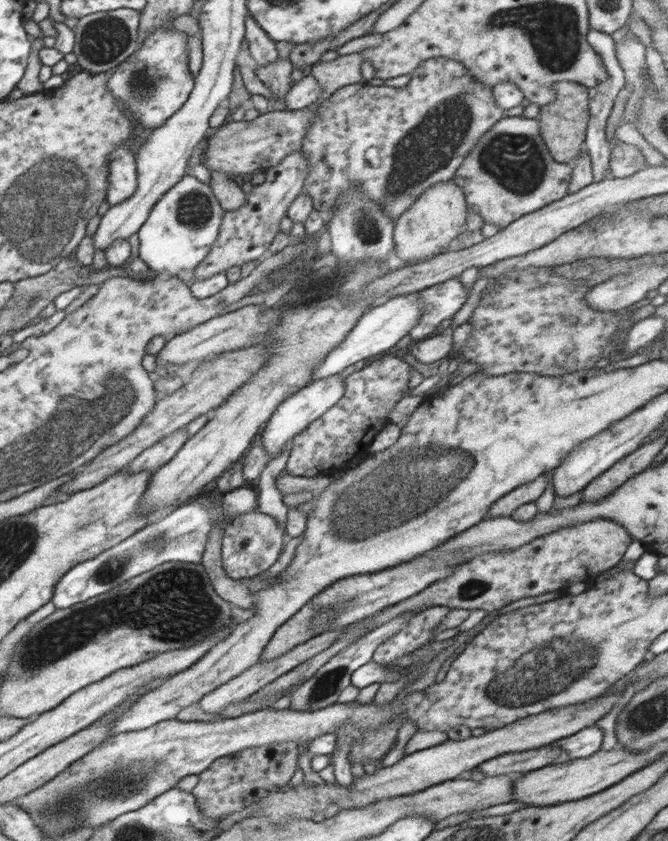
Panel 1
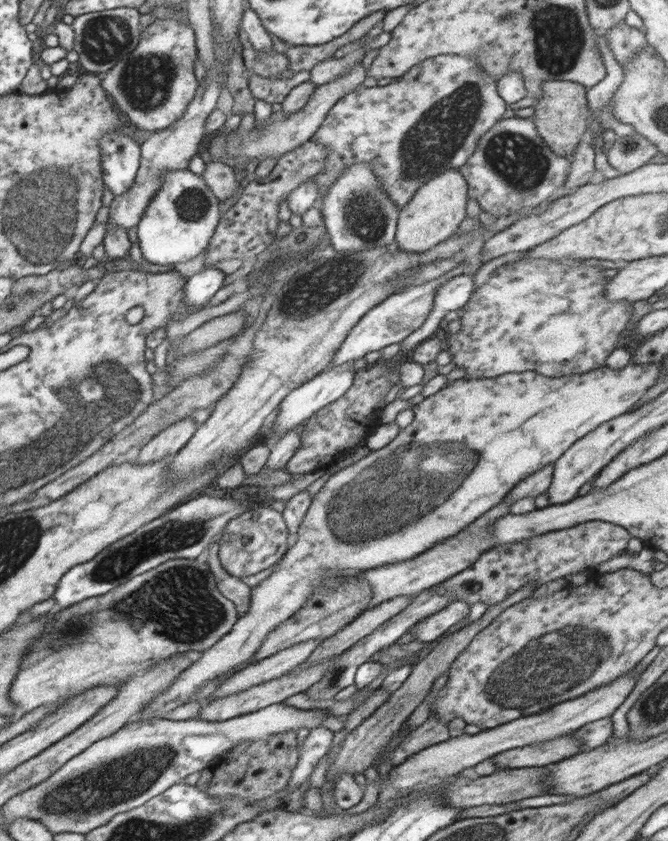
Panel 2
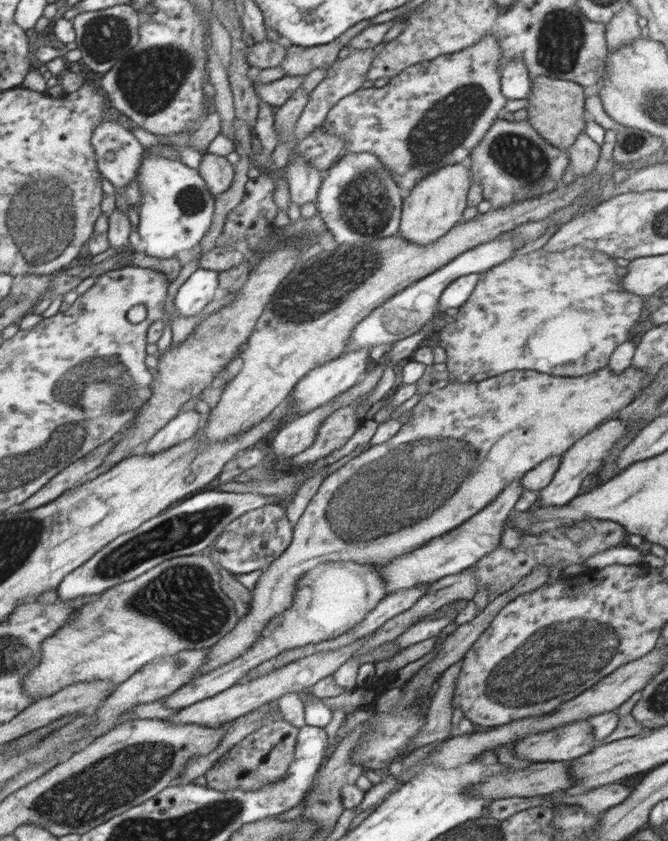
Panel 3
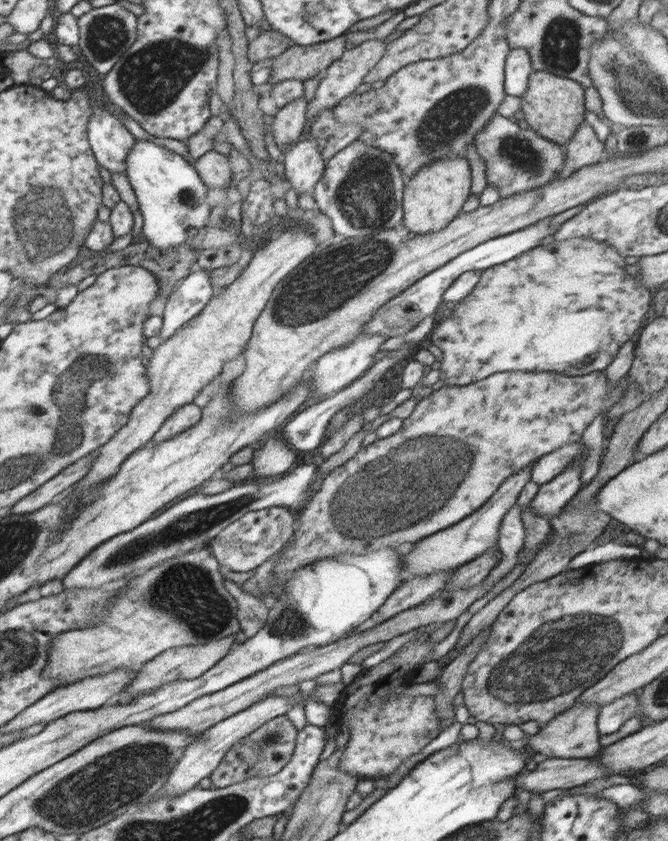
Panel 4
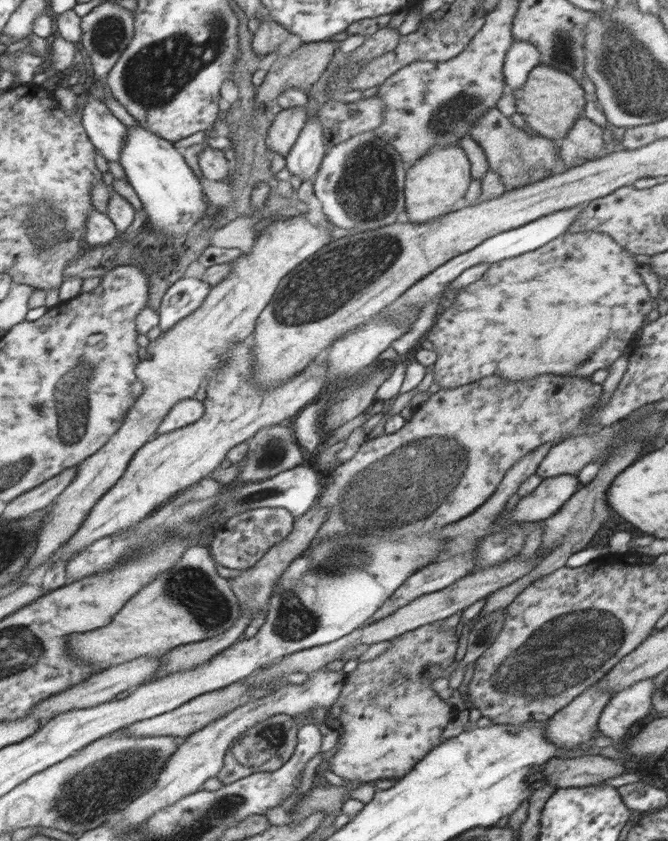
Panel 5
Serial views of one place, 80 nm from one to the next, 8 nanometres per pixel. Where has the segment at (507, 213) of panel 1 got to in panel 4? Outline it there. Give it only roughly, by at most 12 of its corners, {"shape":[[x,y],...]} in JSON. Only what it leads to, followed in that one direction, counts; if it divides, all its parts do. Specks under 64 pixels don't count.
{"shape":[[497,112],[475,136],[500,198],[558,179],[563,146]]}

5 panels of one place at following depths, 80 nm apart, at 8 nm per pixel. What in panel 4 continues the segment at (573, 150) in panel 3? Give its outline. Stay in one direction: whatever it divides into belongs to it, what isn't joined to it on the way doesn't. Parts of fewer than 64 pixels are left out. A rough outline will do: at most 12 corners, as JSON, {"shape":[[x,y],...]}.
{"shape":[[586,122],[563,148],[561,178],[604,158],[604,143]]}

